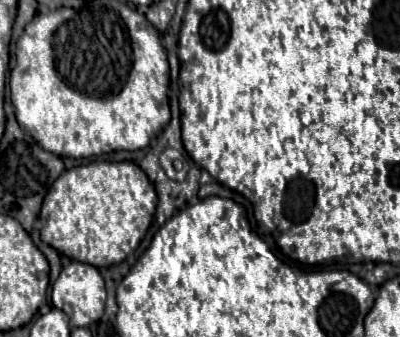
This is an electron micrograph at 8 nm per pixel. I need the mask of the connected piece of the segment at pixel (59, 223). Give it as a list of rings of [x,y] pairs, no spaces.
[[[91,162],[65,170],[49,188],[41,208],[41,240],[57,252],[91,264],[113,266],[143,240],[157,208],[157,192],[133,162]]]

